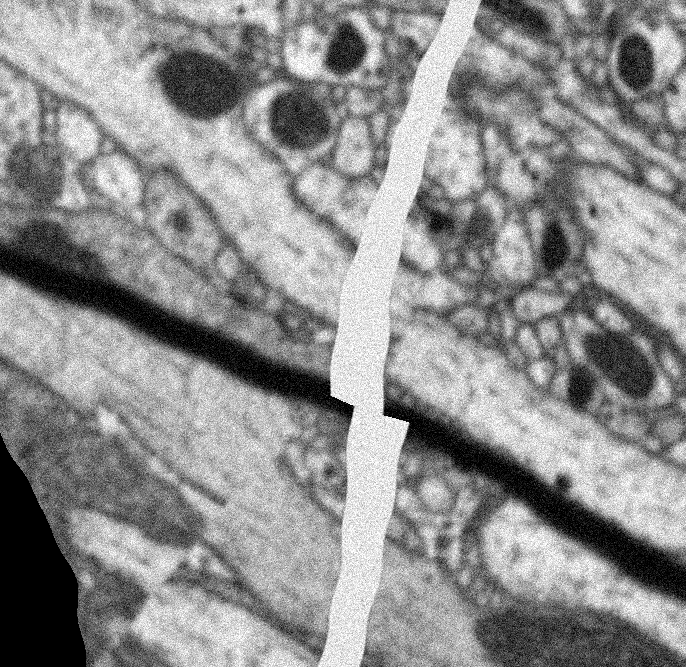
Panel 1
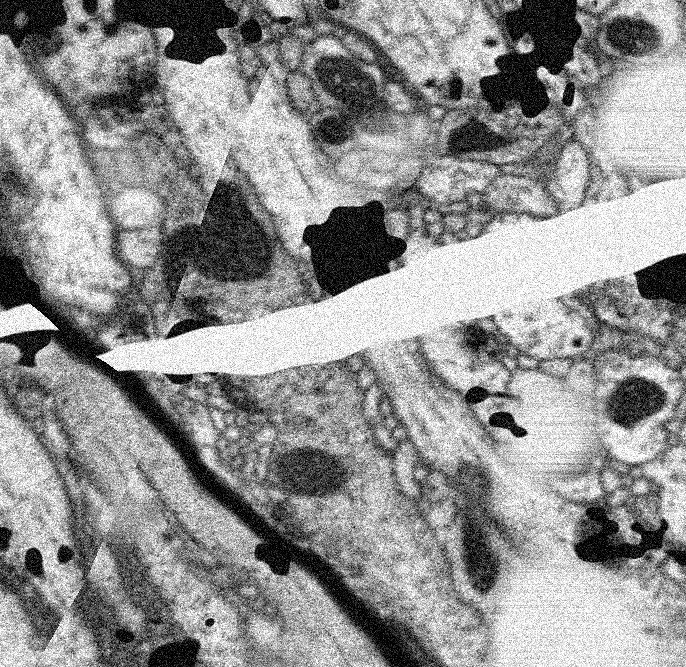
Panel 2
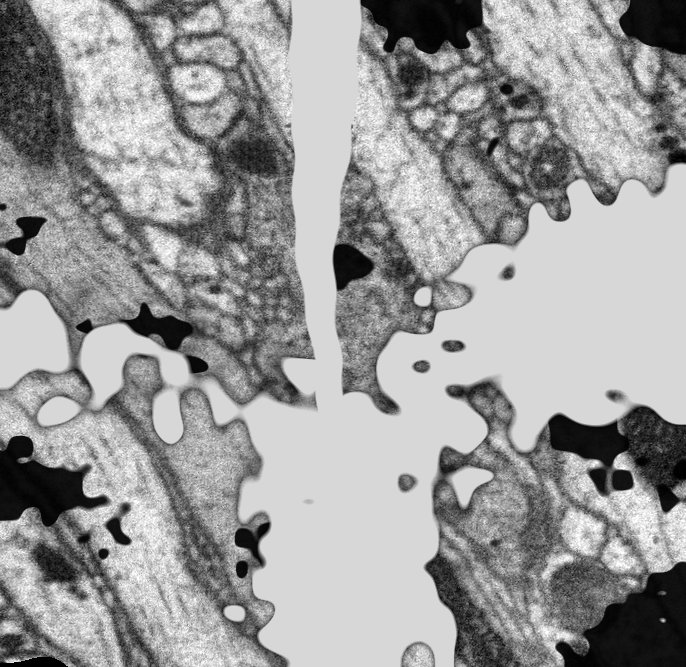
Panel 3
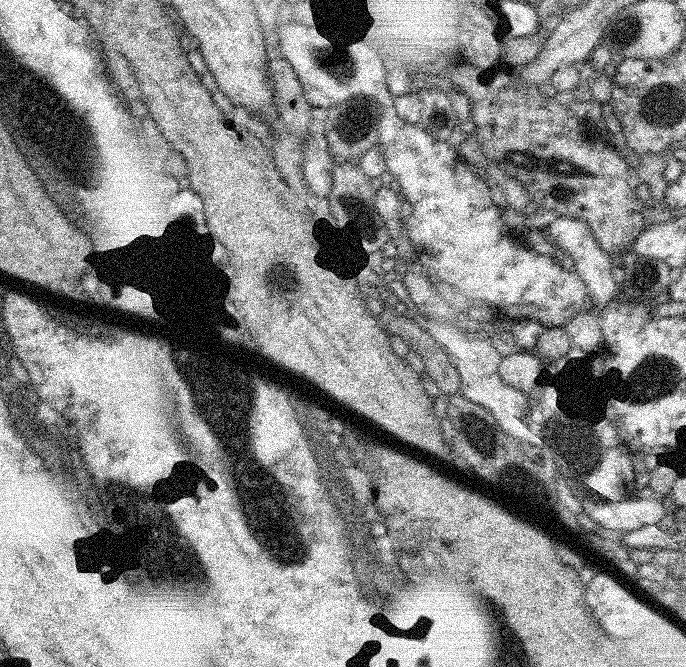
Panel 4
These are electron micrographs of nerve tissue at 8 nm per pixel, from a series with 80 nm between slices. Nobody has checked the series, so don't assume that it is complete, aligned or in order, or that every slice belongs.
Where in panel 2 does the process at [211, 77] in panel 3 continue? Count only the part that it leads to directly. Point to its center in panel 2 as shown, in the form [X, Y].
[135, 208]

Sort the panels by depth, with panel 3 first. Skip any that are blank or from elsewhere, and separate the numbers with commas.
3, 1, 2, 4

